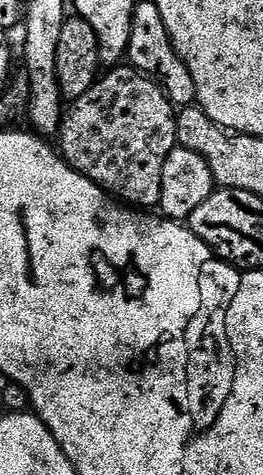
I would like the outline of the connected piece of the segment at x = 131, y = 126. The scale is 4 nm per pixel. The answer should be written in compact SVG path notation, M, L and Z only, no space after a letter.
M123 64L108 69L91 85L89 92L85 92L85 96L74 99L66 107L57 133L57 146L63 159L74 170L93 180L112 198L132 208L155 208L161 200L161 172L165 168L165 160L177 145L176 117L176 107L172 106L159 83L134 66Z

